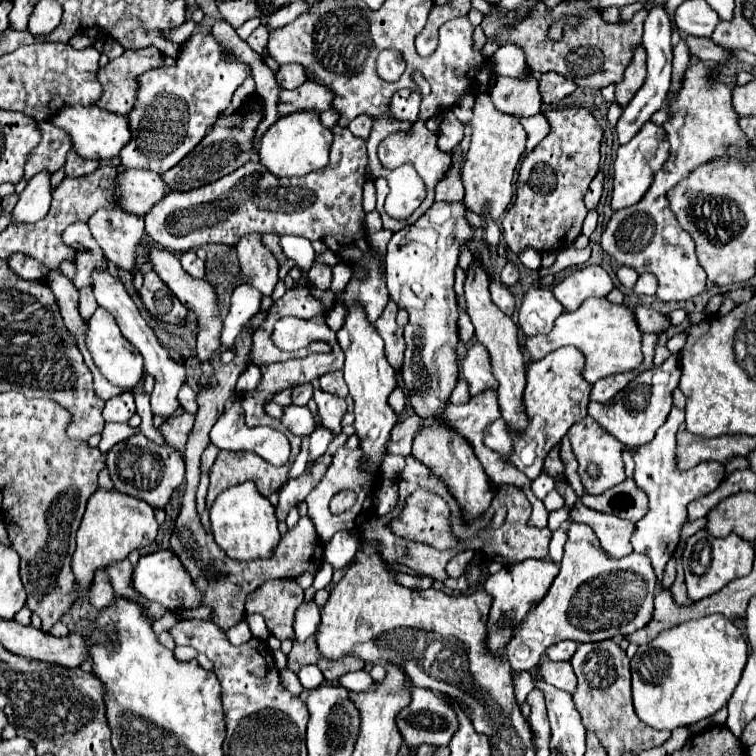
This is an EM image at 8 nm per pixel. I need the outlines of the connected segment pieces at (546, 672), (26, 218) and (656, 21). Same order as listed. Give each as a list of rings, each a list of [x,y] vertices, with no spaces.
[[[541,659],[541,663],[531,673],[533,673],[535,681],[545,681],[567,693],[573,693],[577,687],[577,679],[567,661],[565,663],[549,663],[547,659]]]
[[[35,175],[27,183],[23,193],[19,195],[17,205],[11,211],[11,223],[23,225],[43,219],[45,211],[49,211],[49,199],[51,199],[49,177],[51,175]]]
[[[649,11],[647,19],[645,19],[645,31],[643,31],[643,47],[647,53],[647,79],[645,79],[643,87],[635,93],[635,97],[629,101],[629,105],[623,109],[623,115],[621,115],[619,123],[615,125],[621,145],[629,143],[641,131],[641,127],[651,119],[651,115],[655,111],[659,111],[665,103],[669,83],[671,83],[671,59],[673,59],[669,37],[671,37],[671,25],[669,25],[665,11]]]

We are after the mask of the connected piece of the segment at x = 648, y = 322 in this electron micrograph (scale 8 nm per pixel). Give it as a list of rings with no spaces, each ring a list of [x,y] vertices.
[[[637,305],[633,307],[633,315],[637,319],[637,327],[643,331],[643,333],[661,333],[665,331],[671,323],[669,323],[669,317],[663,315],[663,313],[657,313],[649,307],[643,307],[643,305]]]

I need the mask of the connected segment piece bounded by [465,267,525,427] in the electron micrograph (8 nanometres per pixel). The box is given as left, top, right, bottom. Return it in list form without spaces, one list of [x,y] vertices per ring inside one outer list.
[[[473,267],[465,281],[465,297],[467,297],[467,313],[475,327],[475,339],[489,351],[493,375],[499,381],[499,407],[505,423],[513,423],[513,427],[521,427],[525,423],[525,415],[521,415],[521,391],[525,389],[525,359],[517,341],[517,327],[503,311],[497,311],[493,303],[489,303],[489,277],[481,267]]]

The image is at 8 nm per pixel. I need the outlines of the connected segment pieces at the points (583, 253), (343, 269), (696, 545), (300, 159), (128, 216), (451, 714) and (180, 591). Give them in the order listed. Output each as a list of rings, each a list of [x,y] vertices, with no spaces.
[[[567,247],[567,249],[563,249],[563,251],[557,253],[557,261],[553,263],[553,266],[549,268],[542,267],[539,270],[539,276],[556,274],[563,271],[563,269],[567,269],[567,267],[573,267],[573,265],[583,265],[589,257],[591,257],[591,247],[585,247],[585,249]]]
[[[337,263],[335,267],[333,267],[333,281],[331,281],[331,291],[335,293],[335,297],[339,299],[339,295],[341,295],[341,291],[347,287],[347,283],[351,281],[351,269],[349,269],[349,265],[347,263]]]
[[[703,529],[697,531],[693,537],[689,537],[689,541],[685,543],[685,551],[683,551],[687,597],[691,601],[701,601],[701,599],[721,591],[733,579],[749,575],[753,559],[755,559],[755,551],[749,541],[743,541],[737,535],[713,539],[711,535],[705,535]]]
[[[299,111],[293,115],[281,117],[275,125],[271,125],[261,143],[259,143],[259,161],[265,165],[273,175],[277,177],[293,177],[293,175],[305,175],[313,169],[325,167],[329,159],[329,147],[333,143],[333,133],[321,125],[319,113],[315,111]]]
[[[99,209],[87,221],[91,235],[119,269],[131,271],[141,243],[141,217],[121,209]]]
[[[411,687],[411,695],[413,701],[409,707],[405,707],[399,715],[397,715],[397,727],[405,739],[405,743],[409,747],[419,747],[423,743],[431,743],[435,747],[439,745],[449,745],[451,737],[455,735],[455,731],[459,729],[459,719],[455,709],[451,707],[451,703],[447,703],[445,695],[437,695],[429,689],[421,689],[421,687]]]
[[[155,551],[149,555],[143,555],[137,565],[133,567],[133,577],[131,577],[131,587],[145,597],[147,601],[161,603],[163,607],[171,611],[181,611],[181,609],[193,609],[201,605],[201,593],[197,591],[195,583],[189,579],[187,571],[181,567],[181,561],[169,551]]]

